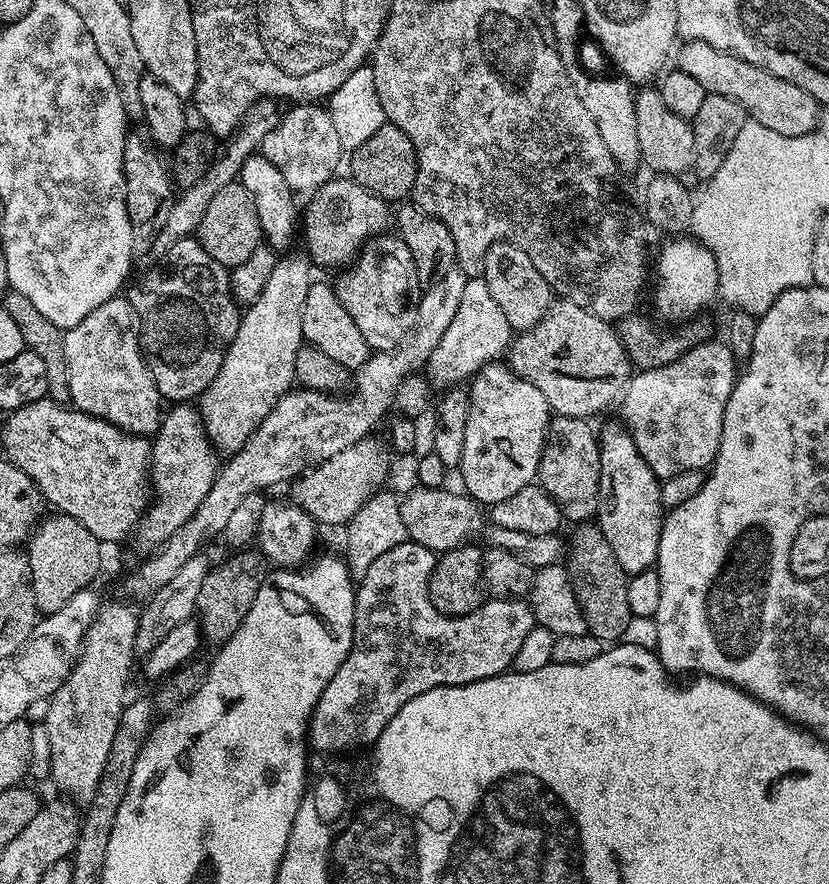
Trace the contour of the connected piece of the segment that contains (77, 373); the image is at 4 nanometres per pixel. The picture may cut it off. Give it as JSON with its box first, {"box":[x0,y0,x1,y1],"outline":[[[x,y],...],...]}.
{"box":[64,295,162,438],"outline":[[[123,295],[102,302],[102,306],[98,306],[98,310],[90,310],[90,314],[86,314],[78,326],[67,329],[64,332],[64,353],[70,400],[79,411],[108,420],[123,432],[131,432],[133,436],[148,438],[160,427],[162,397],[154,386],[152,373],[144,361],[144,353],[140,351],[140,337],[132,304]]]}

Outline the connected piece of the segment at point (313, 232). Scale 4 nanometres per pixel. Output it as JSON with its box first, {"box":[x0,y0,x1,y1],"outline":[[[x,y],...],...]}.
{"box":[302,179,390,269],"outline":[[[340,179],[327,180],[307,197],[308,205],[302,208],[302,240],[308,243],[306,255],[317,269],[351,265],[364,246],[390,224],[390,208],[381,196],[366,190],[357,180]]]}

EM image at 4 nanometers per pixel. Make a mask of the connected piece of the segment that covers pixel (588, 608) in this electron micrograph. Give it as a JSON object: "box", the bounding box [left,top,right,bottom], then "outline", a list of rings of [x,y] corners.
{"box":[566,522,632,642],"outline":[[[580,522],[573,528],[576,529],[566,548],[566,567],[578,606],[582,606],[582,614],[586,618],[587,633],[605,642],[619,641],[632,617],[626,599],[629,573],[618,566],[618,558],[614,558],[614,550],[610,550],[610,542],[606,542],[599,523]]]}

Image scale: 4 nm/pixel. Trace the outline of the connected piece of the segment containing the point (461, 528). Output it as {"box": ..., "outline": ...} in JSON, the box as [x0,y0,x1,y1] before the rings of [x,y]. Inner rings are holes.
{"box":[401,485,484,554],"outline":[[[415,485],[414,490],[401,497],[402,522],[406,525],[409,539],[426,546],[437,554],[461,548],[471,540],[477,539],[484,528],[483,509],[470,496],[461,491],[452,492],[450,488],[422,487]]]}

